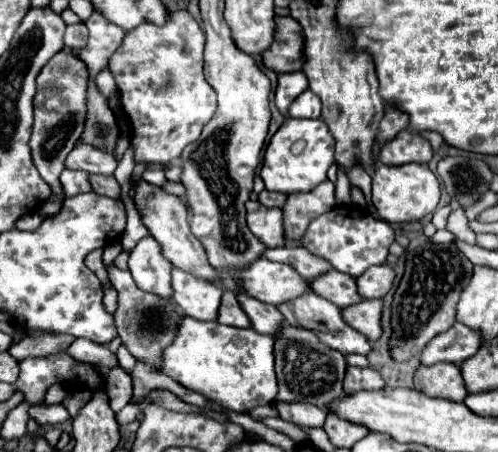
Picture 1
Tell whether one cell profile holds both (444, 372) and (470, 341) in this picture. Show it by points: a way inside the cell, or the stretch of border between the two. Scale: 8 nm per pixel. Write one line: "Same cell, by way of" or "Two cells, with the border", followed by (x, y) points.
Two cells, with the border (420, 363), (424, 365), (431, 365), (436, 364), (437, 362), (452, 362), (453, 364), (459, 365)

